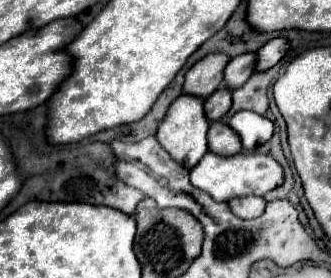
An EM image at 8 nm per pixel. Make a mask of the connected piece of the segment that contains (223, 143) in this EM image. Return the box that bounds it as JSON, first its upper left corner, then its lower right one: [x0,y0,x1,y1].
[207,121,241,155]

